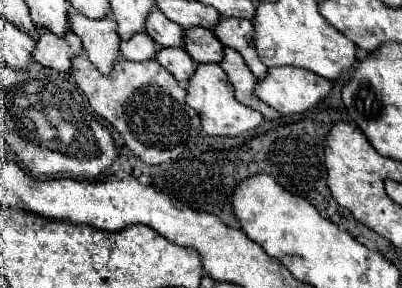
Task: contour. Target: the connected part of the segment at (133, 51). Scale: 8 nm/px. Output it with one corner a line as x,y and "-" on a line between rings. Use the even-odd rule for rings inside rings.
138,31
138,33
134,33
134,37
130,37
128,41
120,43
120,53
128,61
154,59
156,49
158,47
154,45
154,41
150,41
150,37
144,31

